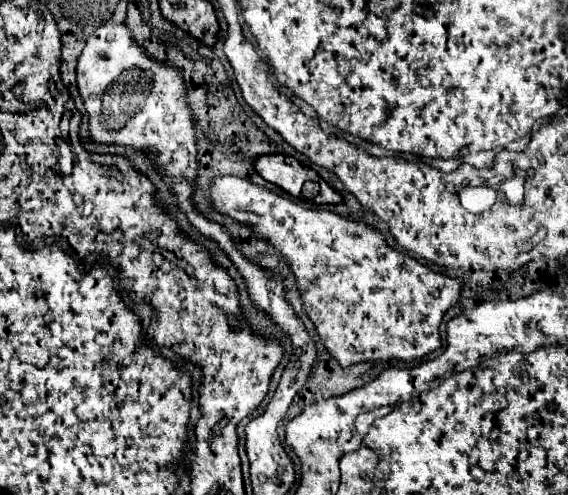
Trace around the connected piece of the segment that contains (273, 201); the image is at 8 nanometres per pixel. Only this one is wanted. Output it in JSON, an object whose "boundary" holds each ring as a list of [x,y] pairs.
{"boundary":[[[238,176],[214,178],[208,192],[218,212],[226,212],[238,222],[248,222],[254,236],[270,240],[270,244],[282,254],[282,258],[288,260],[298,280],[308,316],[316,324],[328,352],[342,366],[392,358],[410,362],[440,348],[440,320],[444,318],[444,312],[448,308],[458,304],[464,286],[462,278],[450,278],[426,264],[416,262],[412,256],[398,252],[396,248],[388,246],[382,232],[364,222],[352,222],[330,210],[304,208],[284,196],[270,192],[268,188],[260,188]]]}

